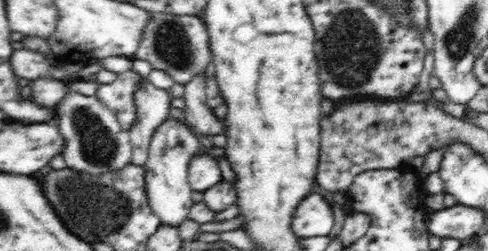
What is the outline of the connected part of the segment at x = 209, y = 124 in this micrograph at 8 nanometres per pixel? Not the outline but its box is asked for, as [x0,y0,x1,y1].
[184,70,224,137]

